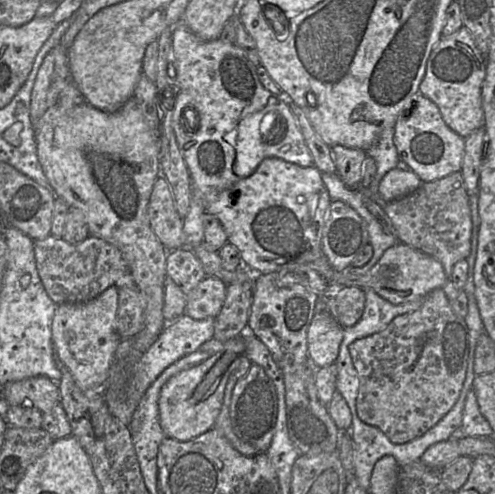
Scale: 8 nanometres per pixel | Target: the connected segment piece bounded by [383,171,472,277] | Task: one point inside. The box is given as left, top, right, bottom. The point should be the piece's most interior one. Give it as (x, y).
(435, 218)

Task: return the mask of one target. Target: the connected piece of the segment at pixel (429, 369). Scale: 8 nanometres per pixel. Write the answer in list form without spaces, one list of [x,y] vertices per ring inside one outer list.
[[[441,287],[429,292],[418,310],[399,315],[384,330],[354,341],[349,351],[359,377],[356,399],[359,418],[380,429],[392,443],[402,444],[427,432],[457,402],[466,378],[470,332],[465,318],[454,313]]]

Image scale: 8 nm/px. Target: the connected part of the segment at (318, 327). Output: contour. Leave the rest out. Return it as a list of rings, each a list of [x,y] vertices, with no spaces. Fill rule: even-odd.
[[[315,313],[307,331],[308,355],[313,367],[335,363],[343,337],[344,327],[329,313]]]

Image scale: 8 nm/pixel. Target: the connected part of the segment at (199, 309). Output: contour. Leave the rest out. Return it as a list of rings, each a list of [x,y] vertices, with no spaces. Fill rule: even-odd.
[[[206,275],[186,295],[185,314],[195,320],[215,319],[225,298],[227,285],[220,279]]]

